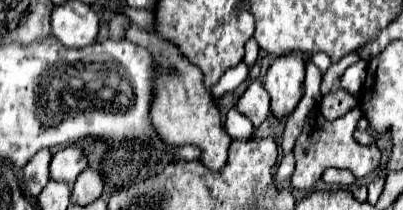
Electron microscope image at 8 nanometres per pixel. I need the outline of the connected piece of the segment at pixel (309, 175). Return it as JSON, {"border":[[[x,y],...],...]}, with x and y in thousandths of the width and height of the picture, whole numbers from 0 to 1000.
{"border":[[[779,514],[769,533],[754,629],[744,638],[744,657],[734,667],[734,695],[730,695],[730,743],[734,743],[734,810],[725,838],[730,895],[739,895],[739,905],[774,895],[794,857],[794,838],[804,829],[809,800],[859,800],[883,848],[903,848],[943,790],[943,714],[933,695],[898,695],[873,648],[893,552],[898,552],[893,514],[878,514],[859,552],[829,571],[829,581],[814,581],[814,571],[799,571],[799,543],[789,533],[789,514]]]}

